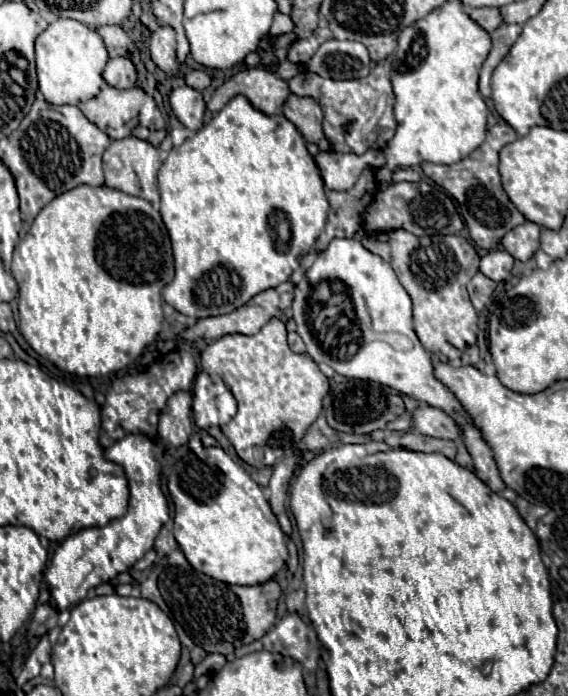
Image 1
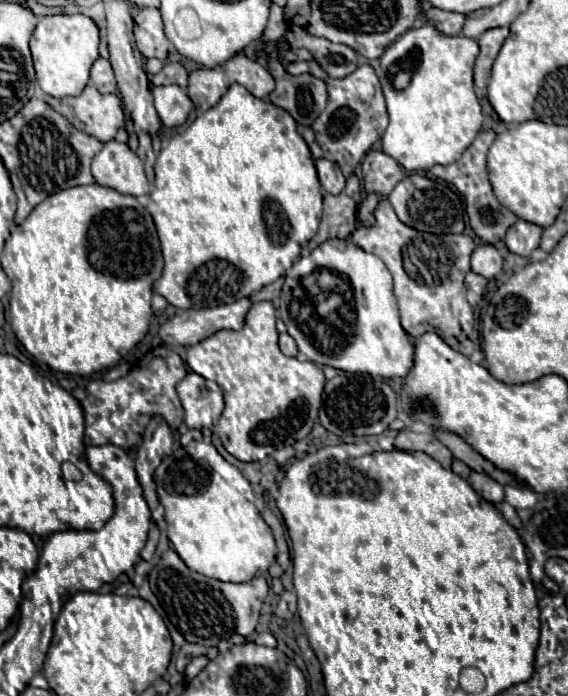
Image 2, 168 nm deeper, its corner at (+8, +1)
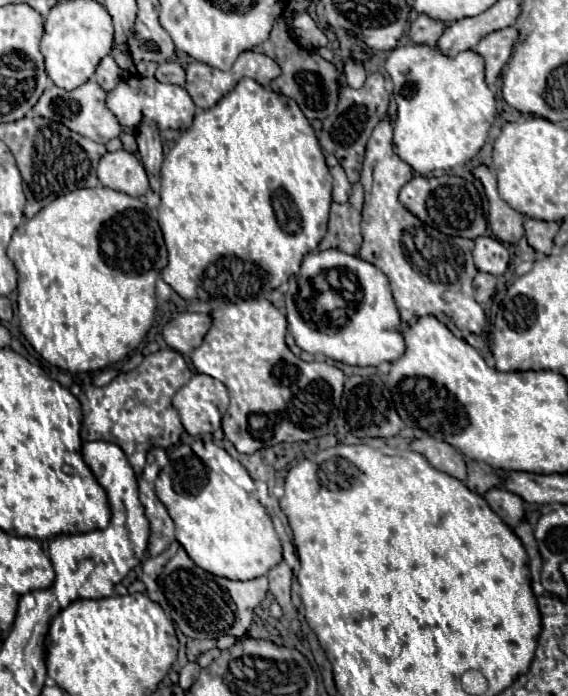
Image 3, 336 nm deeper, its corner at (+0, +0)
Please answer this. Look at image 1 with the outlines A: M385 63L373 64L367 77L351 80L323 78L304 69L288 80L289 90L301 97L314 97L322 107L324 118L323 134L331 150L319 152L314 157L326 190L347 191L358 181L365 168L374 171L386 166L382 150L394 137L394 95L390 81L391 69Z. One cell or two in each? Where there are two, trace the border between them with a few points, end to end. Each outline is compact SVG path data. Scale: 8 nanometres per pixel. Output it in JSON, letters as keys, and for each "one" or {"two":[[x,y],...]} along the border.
{"A":{"two":[[331,150],[357,155],[369,149],[381,150]]}}

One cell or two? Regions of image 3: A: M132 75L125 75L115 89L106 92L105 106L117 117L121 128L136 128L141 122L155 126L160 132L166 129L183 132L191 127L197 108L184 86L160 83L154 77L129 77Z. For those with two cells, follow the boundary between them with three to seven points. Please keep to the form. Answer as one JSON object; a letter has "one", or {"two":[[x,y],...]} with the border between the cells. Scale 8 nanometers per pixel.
{"A":"one"}

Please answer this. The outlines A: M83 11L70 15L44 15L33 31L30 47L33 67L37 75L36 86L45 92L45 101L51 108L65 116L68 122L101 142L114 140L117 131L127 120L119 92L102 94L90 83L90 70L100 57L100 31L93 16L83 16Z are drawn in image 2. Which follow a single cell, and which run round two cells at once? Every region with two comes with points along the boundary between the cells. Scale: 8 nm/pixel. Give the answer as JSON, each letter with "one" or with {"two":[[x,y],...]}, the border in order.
{"A":{"two":[[89,82],[78,95],[45,96]]}}

